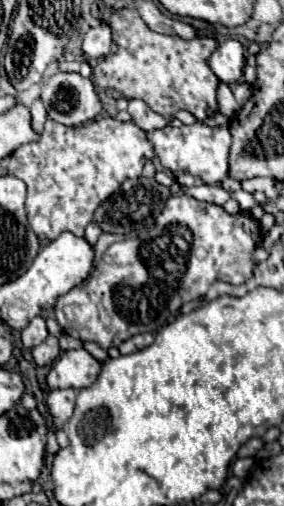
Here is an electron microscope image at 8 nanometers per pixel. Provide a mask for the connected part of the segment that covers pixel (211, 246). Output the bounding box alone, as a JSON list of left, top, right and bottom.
[56,196,260,350]

